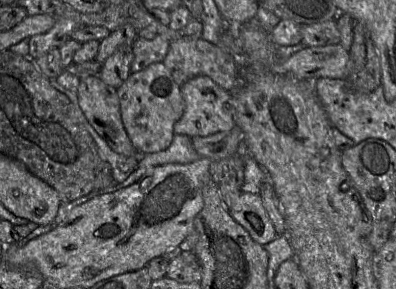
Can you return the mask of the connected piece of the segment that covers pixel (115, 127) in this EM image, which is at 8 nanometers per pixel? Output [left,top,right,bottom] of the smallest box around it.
[76,76,137,155]

